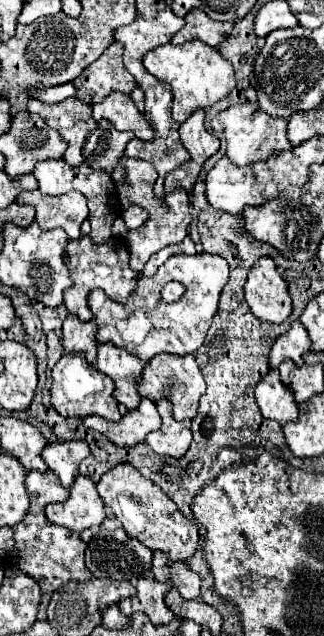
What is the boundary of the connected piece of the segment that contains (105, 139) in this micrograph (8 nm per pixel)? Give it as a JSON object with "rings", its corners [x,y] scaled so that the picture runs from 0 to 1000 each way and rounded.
{"rings":[[[93,156],[86,162],[86,178],[111,178],[123,181],[154,200],[167,200],[191,219],[210,222],[210,234],[198,241],[198,250],[210,259],[278,259],[284,266],[309,266],[309,269],[327,269],[327,272],[346,272],[364,259],[364,253],[377,250],[383,244],[383,234],[389,234],[389,225],[401,219],[414,219],[414,209],[401,206],[358,206],[352,197],[340,190],[290,190],[284,184],[284,168],[253,162],[247,156],[198,156],[173,165],[148,165],[148,162],[130,162],[123,156]]]}

